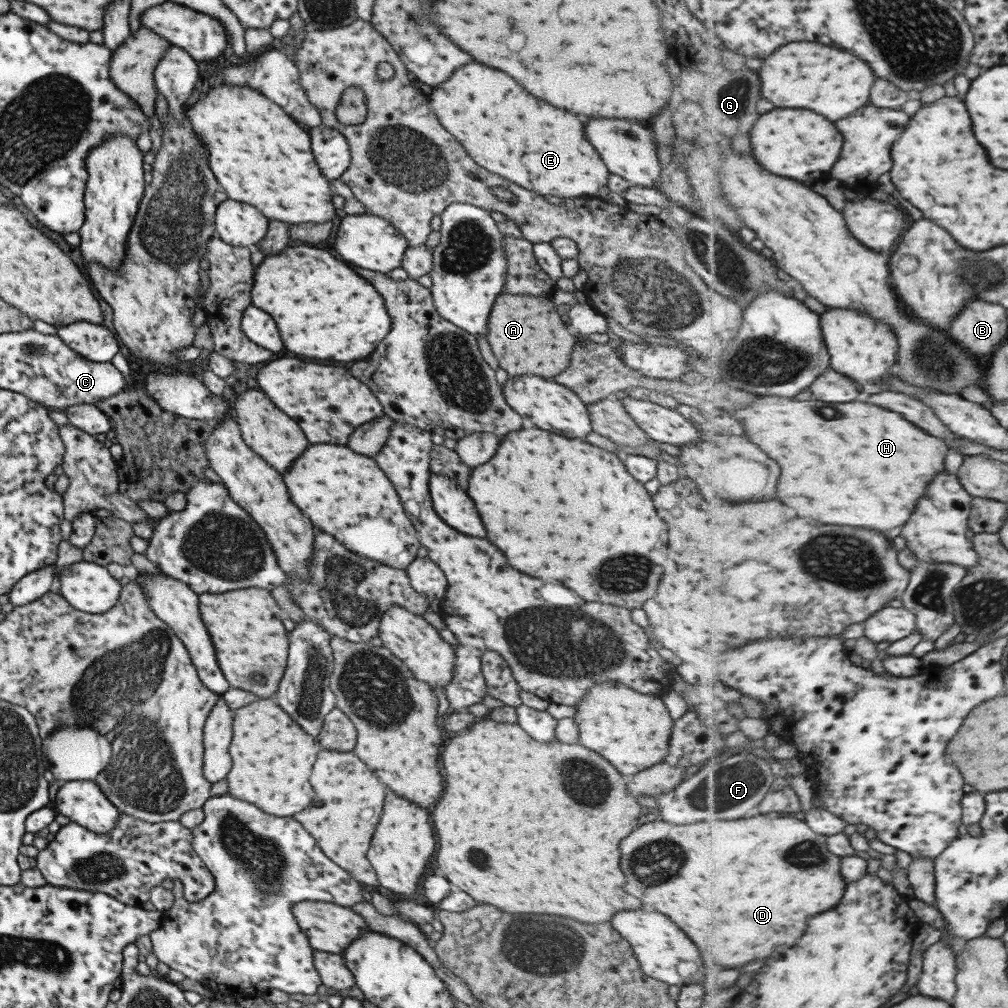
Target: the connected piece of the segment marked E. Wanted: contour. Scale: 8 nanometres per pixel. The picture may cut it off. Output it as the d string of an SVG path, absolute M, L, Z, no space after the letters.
M466 64L464 68L458 68L448 82L433 88L429 100L440 124L450 134L454 134L456 140L460 140L472 160L476 160L490 172L516 182L522 188L528 188L542 196L570 199L596 198L600 188L606 185L608 168L600 160L598 152L584 138L584 124L578 120L578 116L554 108L544 100L536 100L504 72L498 72L484 64Z

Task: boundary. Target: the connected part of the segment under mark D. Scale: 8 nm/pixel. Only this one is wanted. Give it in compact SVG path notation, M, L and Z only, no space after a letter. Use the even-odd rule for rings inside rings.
M770 814L748 820L710 820L683 825L652 821L620 842L620 866L626 874L624 890L666 914L676 926L690 934L688 938L698 946L706 964L740 968L754 960L768 958L778 946L796 946L806 934L812 916L832 910L844 900L848 884L844 876L840 876L843 857L831 851L828 839L828 835L816 832L804 820L770 818ZM802 858L820 860L804 862Z

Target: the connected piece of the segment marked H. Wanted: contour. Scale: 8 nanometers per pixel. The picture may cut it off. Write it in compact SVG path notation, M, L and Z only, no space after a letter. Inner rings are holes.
M777 396L762 398L760 402L732 412L744 422L746 432L770 456L784 464L784 480L780 480L780 498L796 508L800 516L812 516L824 524L864 526L872 530L894 530L904 526L918 500L926 494L928 484L946 471L946 456L952 447L943 438L934 436L920 425L906 420L902 414L880 408L868 402L828 404L828 402L802 402ZM824 408L834 408L836 418L828 418Z

